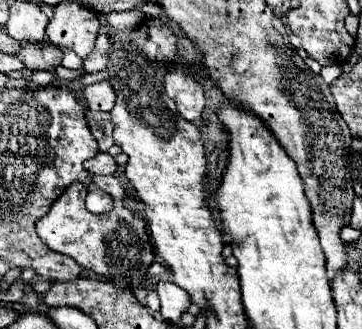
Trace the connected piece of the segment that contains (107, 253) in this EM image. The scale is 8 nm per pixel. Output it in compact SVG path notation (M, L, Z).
M97 175L95 185L113 195L115 211L109 211L107 215L91 215L85 207L87 189L75 183L75 187L69 187L51 205L51 211L37 221L37 233L51 251L73 257L83 269L109 279L119 289L143 289L149 281L147 269L155 261L155 251L147 235L147 223L125 207L123 201L127 199L127 193L121 179Z

